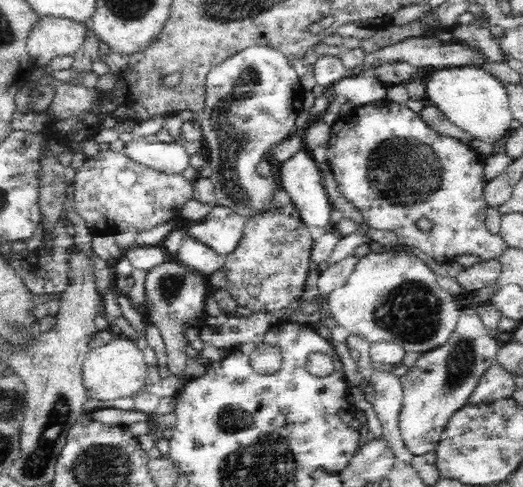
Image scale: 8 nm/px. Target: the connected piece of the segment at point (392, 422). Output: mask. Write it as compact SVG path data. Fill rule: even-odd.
M375 369L371 375L371 383L375 390L373 408L383 426L383 440L389 444L394 459L412 465L414 455L405 446L398 427L399 410L403 399L403 387L400 379L393 373Z

